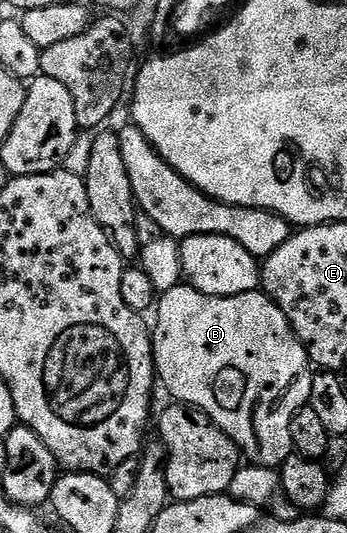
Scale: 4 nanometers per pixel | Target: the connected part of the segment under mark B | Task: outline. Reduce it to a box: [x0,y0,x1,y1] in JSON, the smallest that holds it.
[151,282,314,469]

